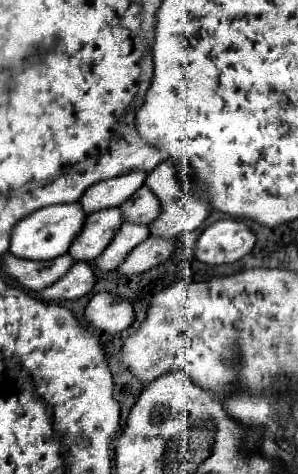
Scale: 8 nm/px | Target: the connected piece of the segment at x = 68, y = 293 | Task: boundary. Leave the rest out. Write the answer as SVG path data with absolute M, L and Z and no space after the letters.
M74 262L72 268L56 280L52 286L44 288L40 292L42 300L52 302L52 300L78 300L86 296L94 288L94 270L86 262Z

